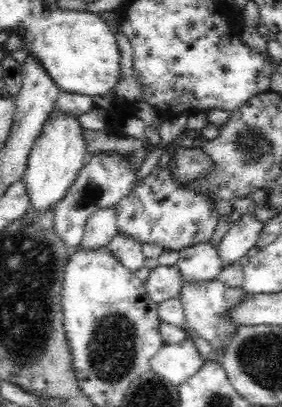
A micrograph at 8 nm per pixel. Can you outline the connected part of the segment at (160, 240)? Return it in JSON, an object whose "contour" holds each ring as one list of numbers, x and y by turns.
{"contour":[[170,163,154,169,127,196,116,205,117,233,133,237,144,244,154,244,165,251,177,251,209,241,218,218,214,202,186,185,176,184]]}

